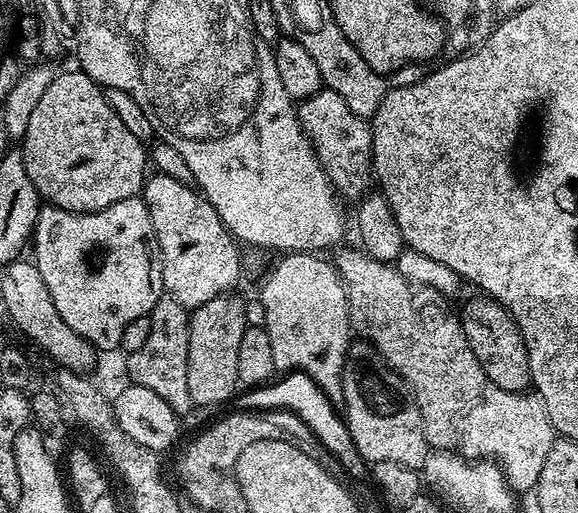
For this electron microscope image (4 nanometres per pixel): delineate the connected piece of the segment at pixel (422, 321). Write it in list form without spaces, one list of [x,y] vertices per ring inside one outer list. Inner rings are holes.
[[[355,246],[343,247],[335,252],[334,266],[348,295],[351,330],[369,339],[380,350],[381,357],[412,386],[416,394],[414,406],[422,413],[429,448],[454,451],[465,459],[490,459],[503,469],[513,491],[523,493],[531,487],[533,490],[540,482],[542,465],[546,465],[546,457],[550,457],[550,449],[558,438],[548,416],[548,408],[539,395],[498,389],[498,385],[486,377],[482,365],[478,365],[478,357],[474,357],[466,341],[459,314],[444,304],[447,302],[440,292],[433,287],[415,287],[397,273],[393,264],[372,259]]]

